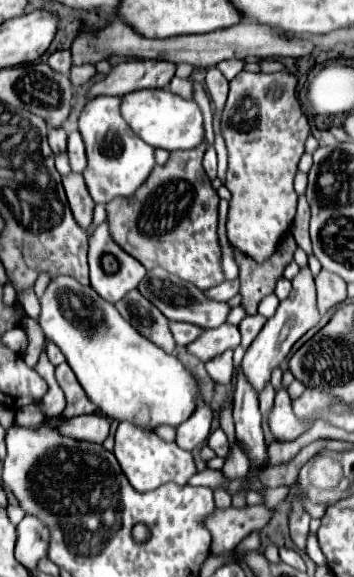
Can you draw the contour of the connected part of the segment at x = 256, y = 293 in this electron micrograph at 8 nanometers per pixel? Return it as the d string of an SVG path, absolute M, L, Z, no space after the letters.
M291 233L285 235L285 241L281 241L275 249L275 253L265 259L263 263L257 263L253 257L245 255L237 247L231 247L237 267L239 267L239 279L241 279L241 295L243 305L249 315L257 313L257 305L263 297L275 291L277 279L283 275L283 269L289 261L293 261L293 251L297 249L297 243Z

